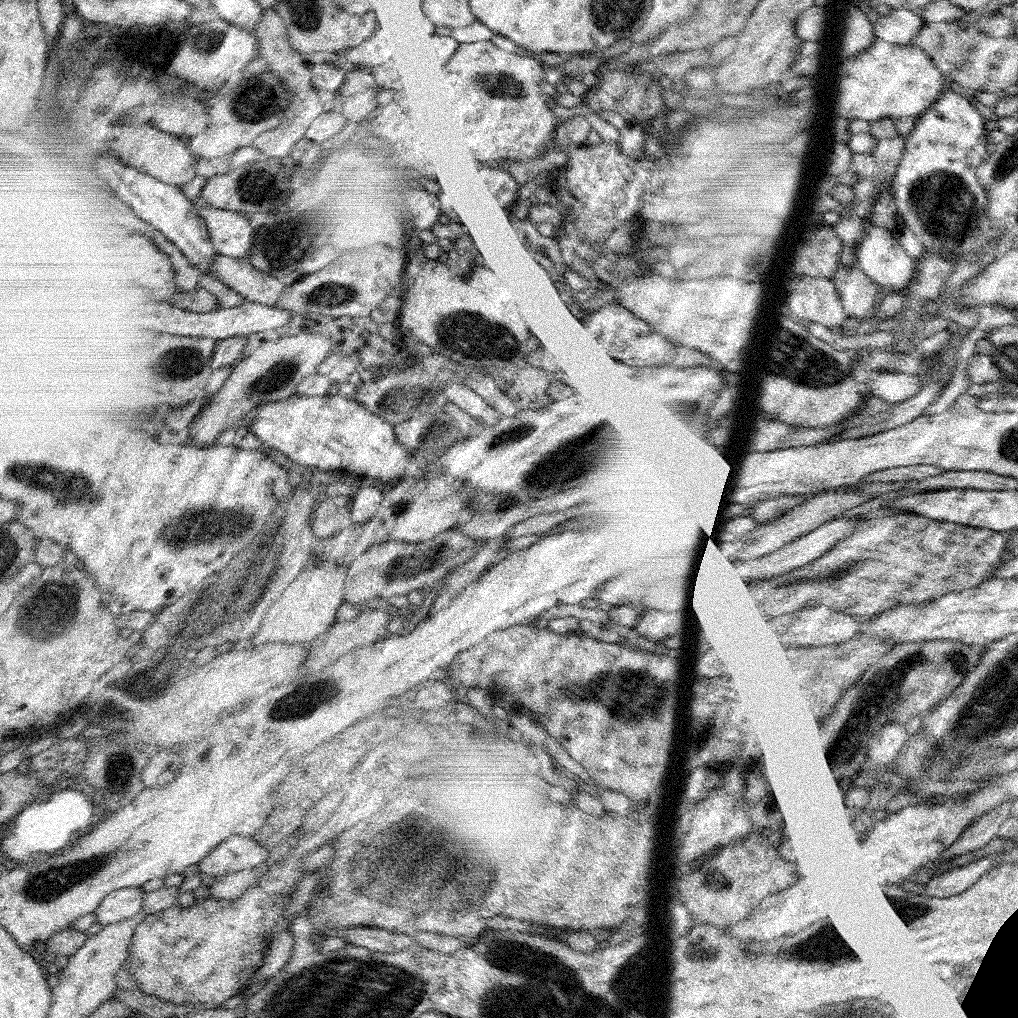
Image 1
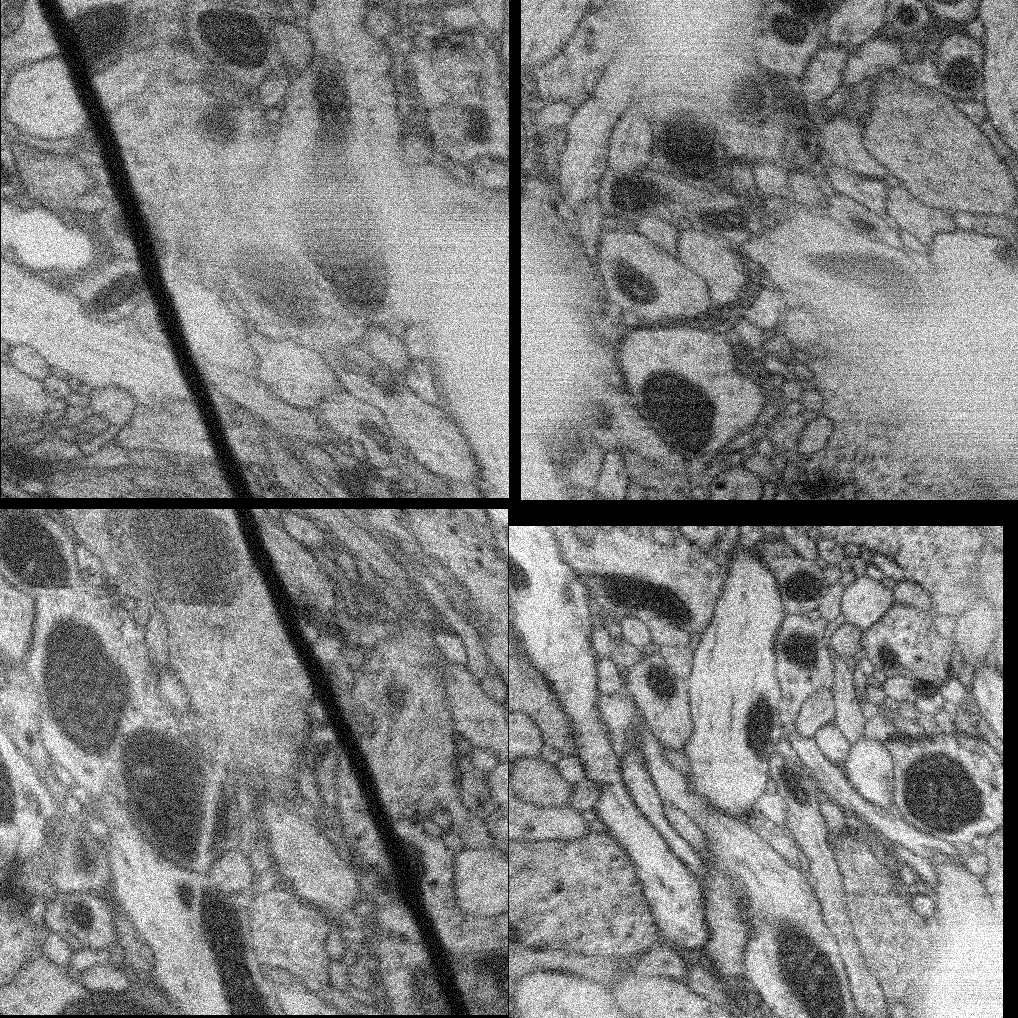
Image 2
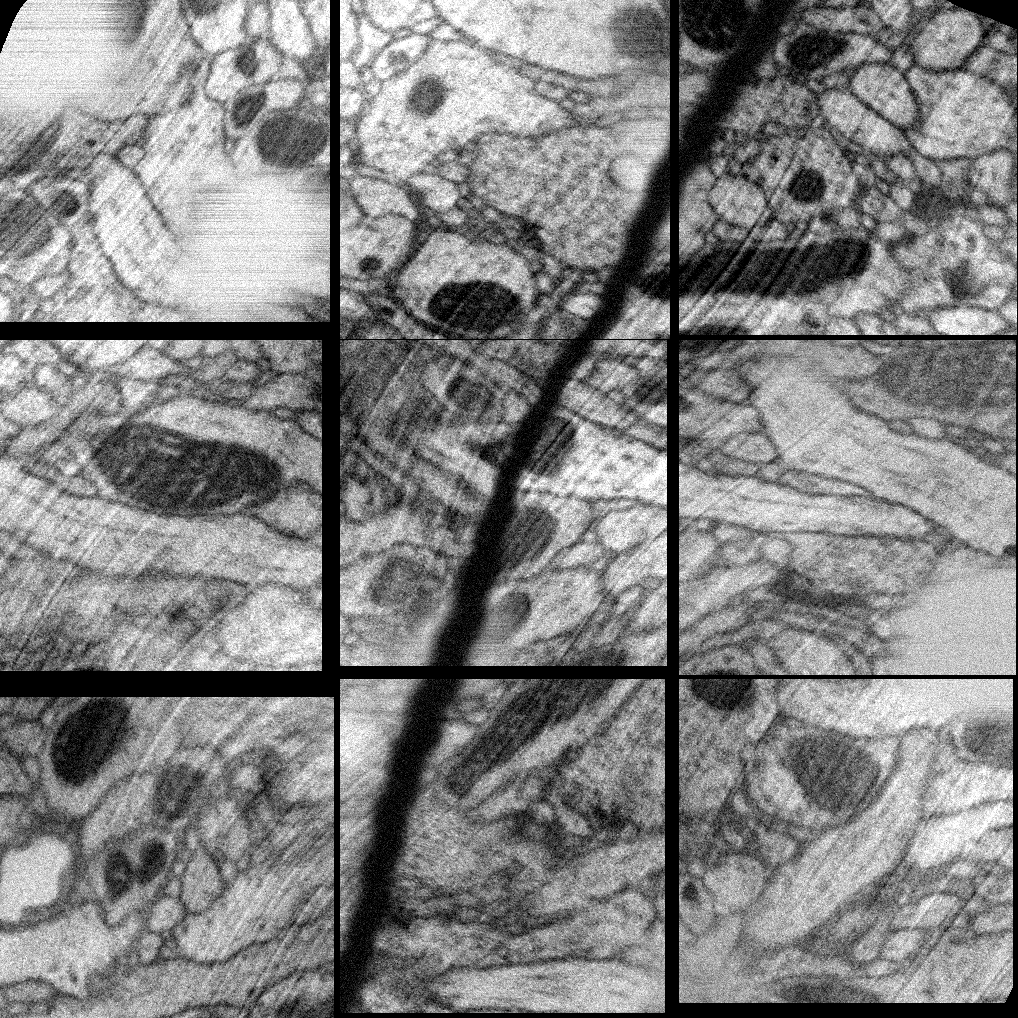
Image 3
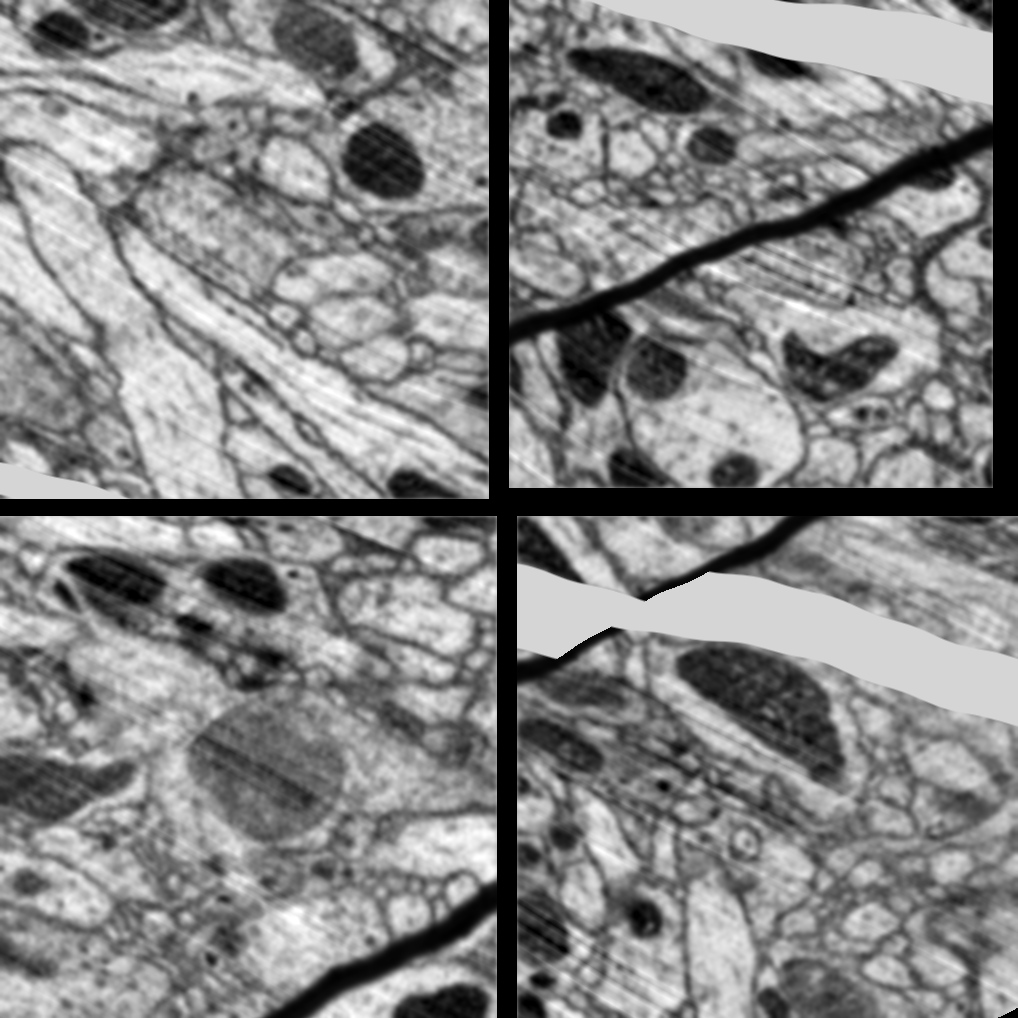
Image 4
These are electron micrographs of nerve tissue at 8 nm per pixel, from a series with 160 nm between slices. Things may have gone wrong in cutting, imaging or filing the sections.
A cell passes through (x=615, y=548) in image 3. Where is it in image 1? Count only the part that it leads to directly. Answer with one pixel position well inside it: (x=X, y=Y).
(x=674, y=592)

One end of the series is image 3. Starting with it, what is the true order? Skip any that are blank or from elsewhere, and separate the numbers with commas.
3, 4, 2, 1

